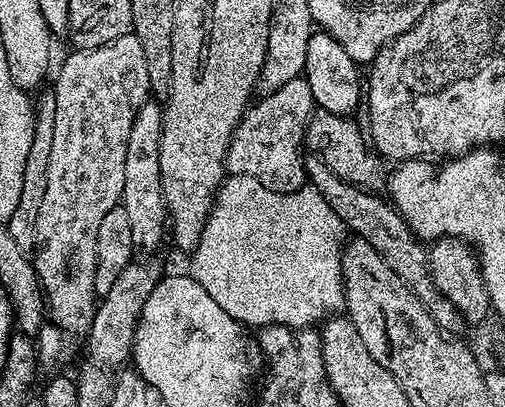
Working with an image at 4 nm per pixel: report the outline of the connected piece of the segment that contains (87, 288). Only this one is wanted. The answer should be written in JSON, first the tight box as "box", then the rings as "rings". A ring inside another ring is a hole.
{"box":[31,34,151,370],"rings":[[[130,34],[98,48],[78,48],[70,53],[57,72],[57,81],[51,85],[55,96],[55,136],[47,169],[47,190],[40,203],[39,218],[36,219],[36,251],[31,256],[41,292],[45,295],[48,320],[35,337],[37,359],[42,369],[53,368],[49,370],[64,369],[61,367],[72,358],[77,348],[77,339],[88,337],[93,315],[97,312],[95,238],[99,238],[99,226],[107,210],[120,205],[127,138],[131,138],[135,114],[151,96],[147,62],[137,36]]]}

